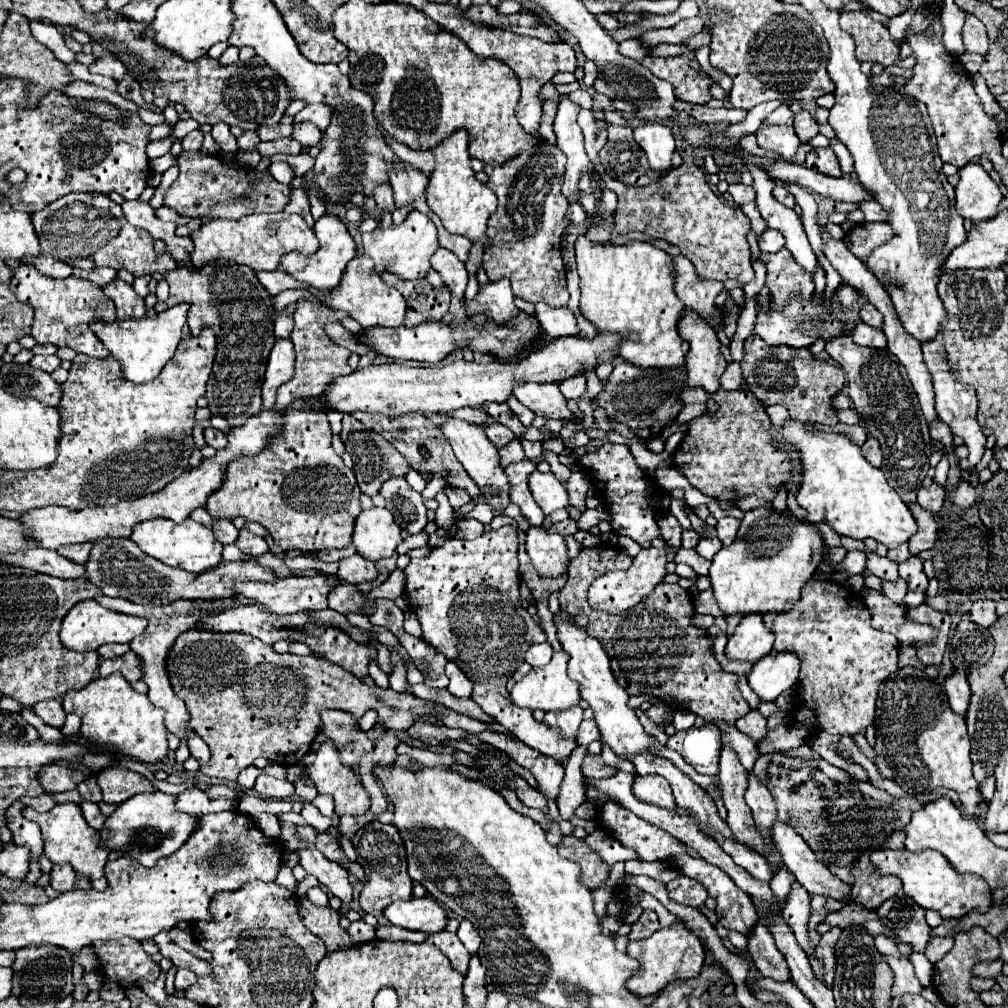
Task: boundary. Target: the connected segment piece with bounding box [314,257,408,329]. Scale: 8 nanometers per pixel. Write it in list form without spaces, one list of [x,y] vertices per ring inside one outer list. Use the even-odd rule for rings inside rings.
[[[354,257],[348,267],[346,273],[342,277],[342,283],[332,289],[332,291],[314,291],[314,295],[318,295],[322,299],[322,303],[346,311],[352,319],[356,319],[362,327],[400,327],[406,321],[406,299],[400,291],[396,291],[394,287],[388,287],[378,275],[368,275],[368,271],[372,271],[372,259],[368,257]]]

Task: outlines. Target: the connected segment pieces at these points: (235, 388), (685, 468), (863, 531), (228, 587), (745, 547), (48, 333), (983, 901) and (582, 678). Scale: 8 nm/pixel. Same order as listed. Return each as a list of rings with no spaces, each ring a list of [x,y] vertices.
[[[224,259],[212,261],[196,271],[180,267],[166,273],[164,279],[170,285],[166,307],[188,301],[188,325],[192,335],[200,335],[200,331],[206,327],[212,329],[216,335],[218,353],[206,387],[210,413],[226,419],[230,427],[244,423],[248,415],[254,415],[262,407],[260,389],[264,383],[268,355],[276,341],[272,319],[274,305],[270,293],[260,285],[250,267],[236,265]]]
[[[720,389],[712,397],[718,403],[718,411],[716,415],[702,415],[690,421],[686,435],[672,457],[676,469],[690,481],[692,487],[700,489],[708,497],[720,501],[738,501],[746,495],[756,495],[760,499],[772,501],[776,497],[776,487],[786,483],[790,477],[790,461],[788,455],[778,449],[778,443],[774,443],[768,433],[770,419],[762,403],[756,401],[754,395],[748,395],[744,391]]]
[[[788,419],[780,427],[782,441],[798,451],[802,463],[802,483],[796,493],[800,507],[808,511],[810,523],[828,523],[838,535],[852,539],[872,537],[886,547],[896,547],[916,533],[916,521],[910,509],[902,503],[896,489],[886,481],[882,469],[872,467],[862,455],[860,445],[850,437],[834,431],[814,429],[810,423]]]
[[[120,537],[120,539],[94,541],[88,563],[86,563],[86,579],[94,583],[108,597],[122,597],[140,605],[164,605],[164,603],[174,603],[180,599],[212,601],[220,597],[232,597],[234,583],[274,581],[276,575],[272,575],[272,571],[264,571],[254,561],[244,561],[244,563],[220,561],[218,567],[196,575],[196,573],[188,573],[176,567],[168,567],[162,561],[148,557],[144,551],[140,551],[140,547],[132,539]]]
[[[760,507],[760,509],[748,511],[744,515],[734,543],[720,549],[714,555],[708,577],[712,581],[714,599],[726,617],[728,615],[746,617],[752,613],[768,615],[768,613],[782,613],[782,611],[792,609],[792,605],[800,599],[800,591],[802,591],[804,583],[812,577],[812,573],[820,565],[820,561],[822,561],[822,537],[816,527],[812,527],[810,523],[798,521],[788,511],[778,513],[774,509]]]
[[[20,265],[14,271],[10,291],[16,295],[18,301],[32,305],[36,311],[34,323],[32,323],[32,337],[38,343],[52,343],[56,347],[70,347],[76,353],[84,353],[88,357],[106,357],[108,351],[104,351],[104,345],[96,335],[92,335],[90,323],[92,321],[106,321],[114,323],[116,309],[112,307],[112,301],[104,295],[104,291],[86,279],[66,277],[66,279],[48,279],[46,275],[40,275],[34,267]]]
[[[880,849],[870,855],[870,863],[880,871],[880,875],[896,875],[902,885],[904,893],[914,899],[924,909],[934,909],[942,917],[962,917],[966,911],[978,909],[988,911],[990,901],[990,887],[984,883],[984,879],[976,875],[960,875],[952,871],[952,865],[944,859],[944,855],[936,851],[922,851],[922,853],[910,853],[908,849]]]
[[[558,613],[558,617],[562,617],[556,623],[558,639],[560,639],[564,651],[570,653],[568,675],[570,675],[570,679],[574,679],[580,685],[582,699],[588,701],[588,705],[592,707],[594,721],[596,721],[596,725],[598,725],[598,729],[602,733],[602,741],[606,741],[618,757],[634,757],[634,755],[640,755],[642,751],[658,757],[658,753],[654,749],[656,745],[660,745],[658,739],[654,735],[646,733],[646,729],[638,721],[634,709],[628,707],[628,693],[614,679],[612,669],[610,669],[610,659],[604,653],[598,639],[586,635],[584,627],[576,627],[572,623],[572,617],[562,615],[562,613]]]

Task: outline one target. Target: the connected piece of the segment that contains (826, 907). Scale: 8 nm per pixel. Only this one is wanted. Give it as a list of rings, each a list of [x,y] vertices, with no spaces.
[[[814,895],[812,897],[812,943],[818,943],[820,935],[816,933],[816,925],[822,923],[824,915],[828,911],[838,911],[844,905],[844,901],[836,901],[836,899],[828,899],[826,895]]]

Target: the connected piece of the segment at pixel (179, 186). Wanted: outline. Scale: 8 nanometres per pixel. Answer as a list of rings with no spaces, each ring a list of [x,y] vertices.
[[[184,151],[178,159],[178,167],[180,175],[166,191],[164,207],[174,209],[184,217],[240,219],[250,213],[280,213],[288,203],[290,185],[282,185],[270,173],[264,173],[252,187],[252,183],[256,181],[254,171],[248,171],[234,163],[224,163],[216,155],[204,155],[200,151]]]

